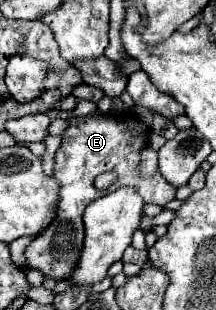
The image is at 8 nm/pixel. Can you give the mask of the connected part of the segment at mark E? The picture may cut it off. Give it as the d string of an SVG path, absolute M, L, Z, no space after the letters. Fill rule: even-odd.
M92 112L88 116L72 116L68 118L68 128L62 132L62 146L56 152L56 166L54 178L60 184L60 200L58 212L52 224L28 246L26 250L26 266L40 268L42 274L52 276L56 280L64 280L70 276L72 268L76 266L84 242L84 226L82 214L84 208L122 186L132 186L140 192L146 204L164 206L166 202L174 200L176 190L164 182L164 176L156 172L150 178L140 176L140 152L148 146L150 128L142 120L124 114L102 114ZM102 172L118 172L118 180L108 190L98 190L94 186L94 178Z

